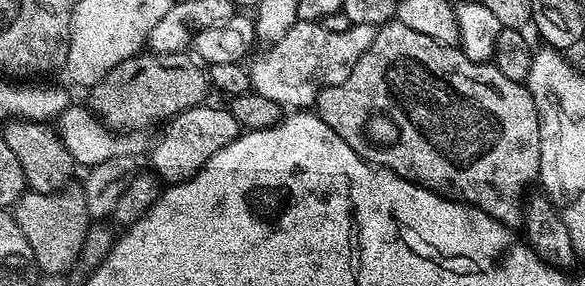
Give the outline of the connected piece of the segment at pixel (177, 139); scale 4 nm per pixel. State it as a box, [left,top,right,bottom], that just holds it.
[148,104,240,184]

